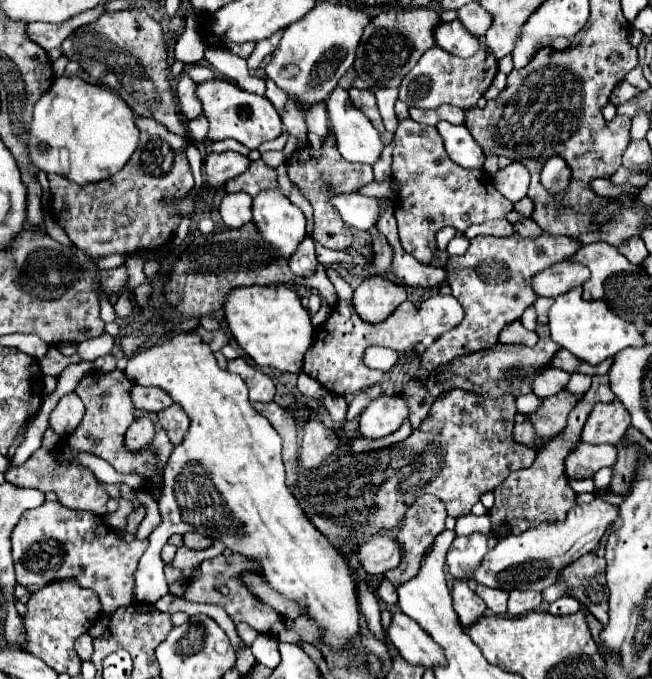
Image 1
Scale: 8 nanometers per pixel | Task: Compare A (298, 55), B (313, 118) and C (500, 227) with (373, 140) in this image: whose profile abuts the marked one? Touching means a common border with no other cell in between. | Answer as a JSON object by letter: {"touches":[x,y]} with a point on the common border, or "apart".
{"A":{"touches":[332,92]},"B":{"touches":[327,119]},"C":"apart"}

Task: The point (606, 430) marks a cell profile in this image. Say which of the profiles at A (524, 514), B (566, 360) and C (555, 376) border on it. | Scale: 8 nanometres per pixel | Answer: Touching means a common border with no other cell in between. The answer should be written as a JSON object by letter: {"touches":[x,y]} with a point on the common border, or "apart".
{"A":{"touches":[590,412]},"B":"apart","C":"apart"}

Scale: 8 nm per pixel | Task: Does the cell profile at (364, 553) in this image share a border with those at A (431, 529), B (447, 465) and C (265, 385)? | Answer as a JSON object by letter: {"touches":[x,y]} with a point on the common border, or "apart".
{"A":{"touches":[401,554]},"B":{"touches":[382,531]},"C":"apart"}

